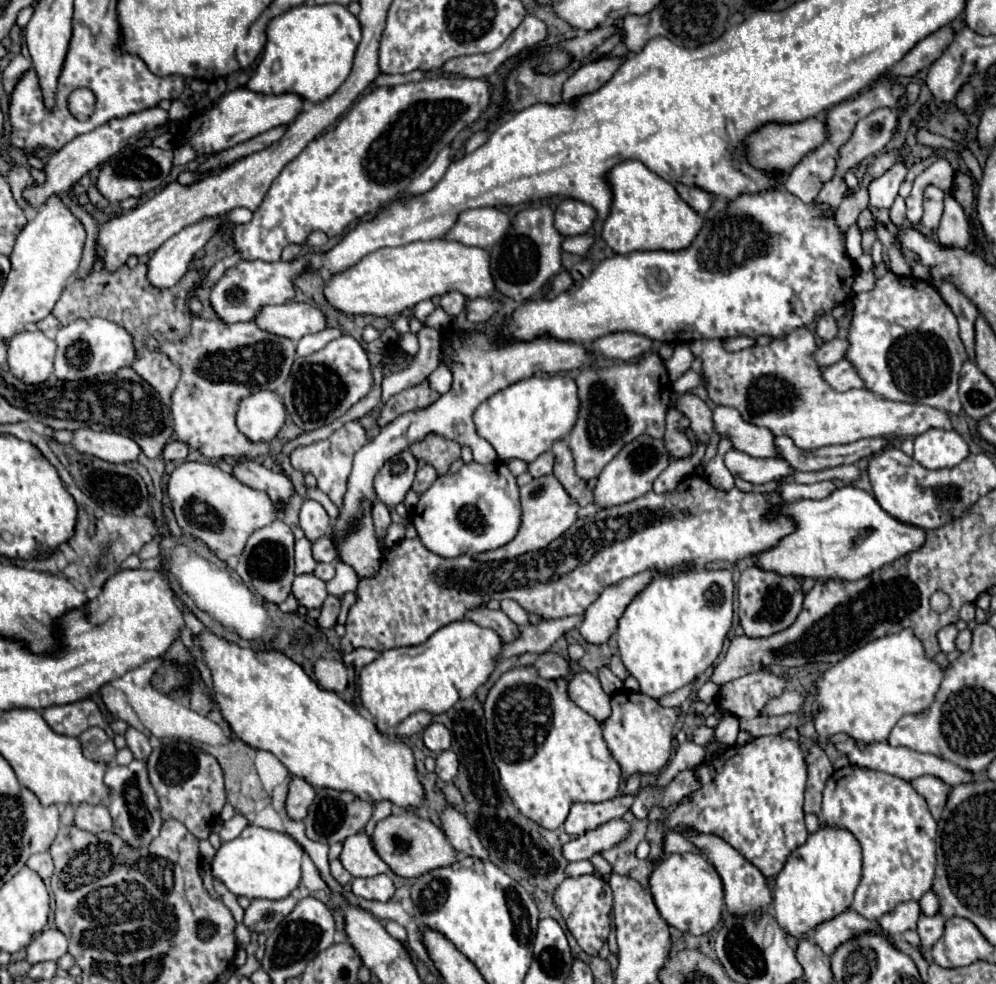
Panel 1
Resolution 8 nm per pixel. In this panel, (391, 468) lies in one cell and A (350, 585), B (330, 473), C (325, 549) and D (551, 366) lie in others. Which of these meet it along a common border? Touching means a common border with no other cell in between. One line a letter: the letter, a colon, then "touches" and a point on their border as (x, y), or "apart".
A: apart
B: apart
C: apart
D: touches (381, 468)

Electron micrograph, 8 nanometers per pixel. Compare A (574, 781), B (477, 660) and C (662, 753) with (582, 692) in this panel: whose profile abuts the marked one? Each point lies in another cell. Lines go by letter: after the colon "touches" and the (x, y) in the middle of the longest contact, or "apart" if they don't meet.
A: touches (579, 706)
B: apart
C: touches (611, 710)

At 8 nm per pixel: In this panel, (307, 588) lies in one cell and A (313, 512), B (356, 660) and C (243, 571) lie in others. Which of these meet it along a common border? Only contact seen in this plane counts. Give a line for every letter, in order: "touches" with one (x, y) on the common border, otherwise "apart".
A: apart
B: apart
C: touches (292, 583)

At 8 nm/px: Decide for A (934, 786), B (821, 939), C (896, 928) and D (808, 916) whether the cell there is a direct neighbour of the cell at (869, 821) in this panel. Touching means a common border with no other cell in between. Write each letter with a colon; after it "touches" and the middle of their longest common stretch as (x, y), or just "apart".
A: touches (925, 800)
B: touches (862, 916)
C: touches (896, 905)
D: touches (861, 854)

